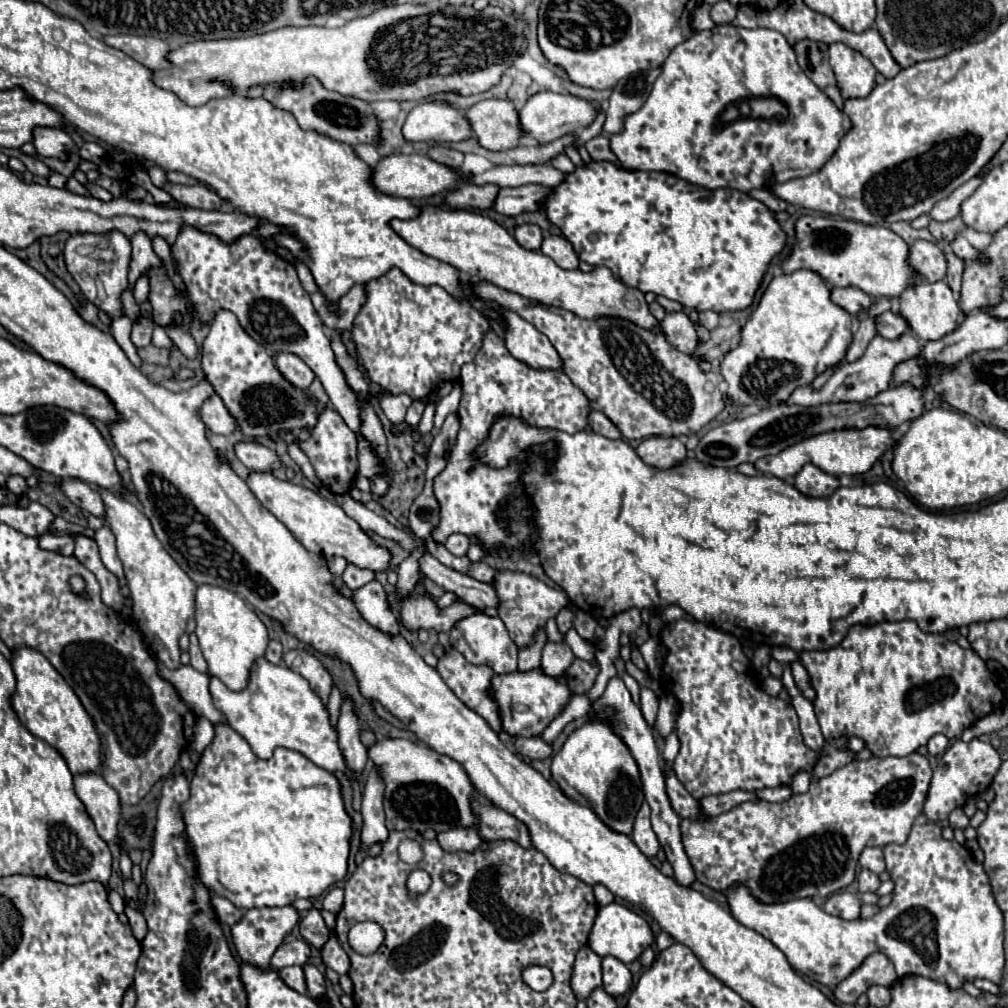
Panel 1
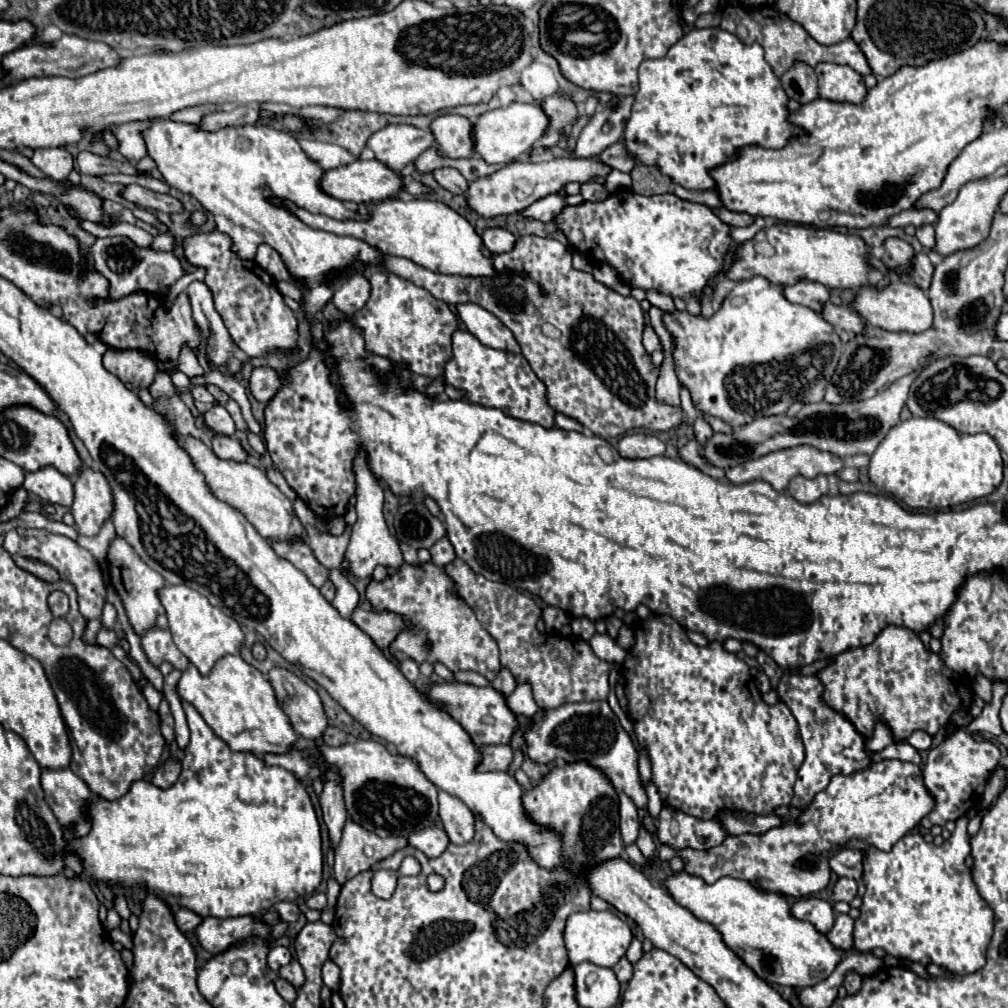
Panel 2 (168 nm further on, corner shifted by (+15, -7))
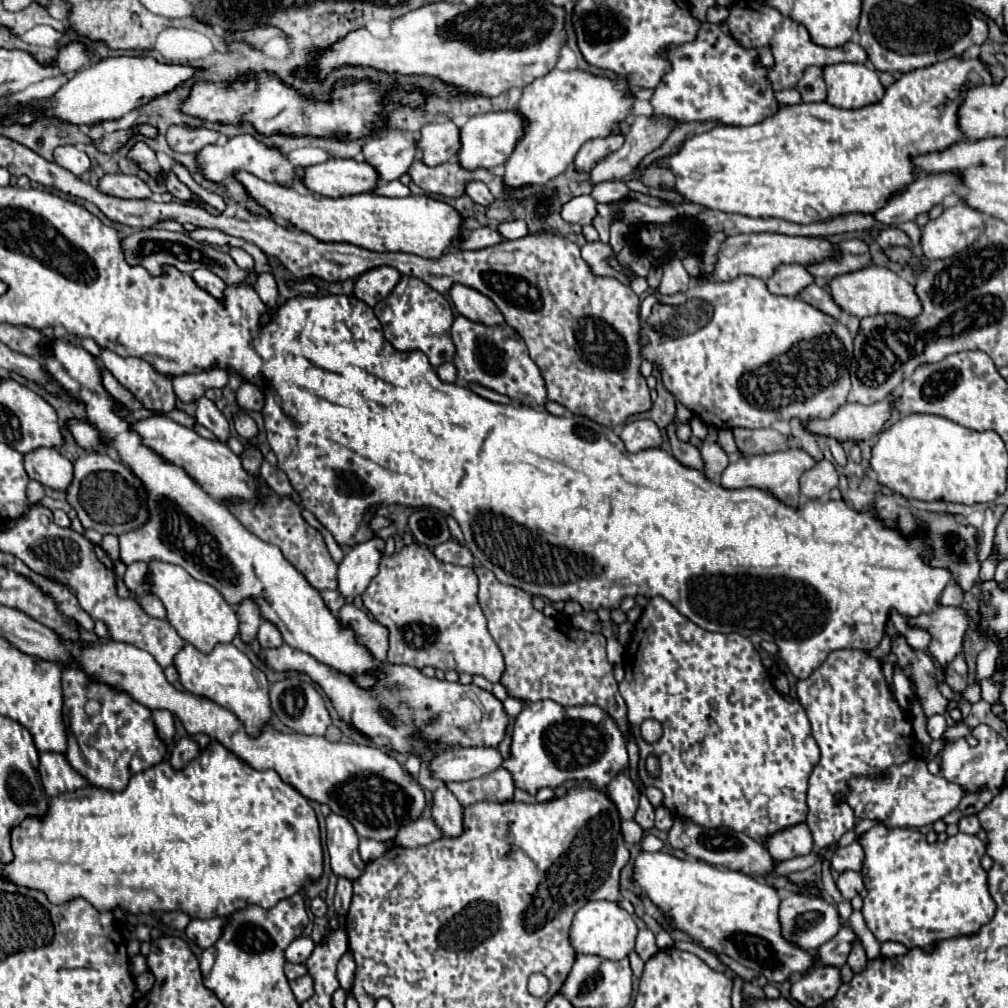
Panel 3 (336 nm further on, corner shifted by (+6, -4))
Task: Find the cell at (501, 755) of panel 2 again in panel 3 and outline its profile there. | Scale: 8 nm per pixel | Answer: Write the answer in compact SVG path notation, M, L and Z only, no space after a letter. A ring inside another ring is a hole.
M453 747L429 763L433 777L445 783L469 781L503 767L503 755L493 747Z

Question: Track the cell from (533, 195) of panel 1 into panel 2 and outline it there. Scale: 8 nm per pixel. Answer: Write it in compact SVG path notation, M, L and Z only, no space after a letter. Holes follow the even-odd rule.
M552 194L552 196L546 196L542 200L538 200L536 204L532 204L532 208L526 208L522 214L524 216L532 216L540 222L554 222L556 216L566 208L566 196L564 194Z

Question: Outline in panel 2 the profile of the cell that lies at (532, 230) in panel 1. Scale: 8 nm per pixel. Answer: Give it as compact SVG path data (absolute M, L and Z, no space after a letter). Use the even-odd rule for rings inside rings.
M486 228L482 232L482 242L484 248L492 254L502 254L502 252L510 252L514 248L514 234L510 234L504 228Z

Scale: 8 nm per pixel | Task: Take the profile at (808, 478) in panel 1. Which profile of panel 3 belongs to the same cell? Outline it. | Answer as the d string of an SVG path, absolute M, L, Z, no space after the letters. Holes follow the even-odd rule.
M819 461L813 469L801 475L801 495L807 499L823 499L839 483L839 473L833 463Z

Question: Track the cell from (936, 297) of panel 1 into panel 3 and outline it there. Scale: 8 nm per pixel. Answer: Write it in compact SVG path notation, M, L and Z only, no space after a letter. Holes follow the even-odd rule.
M869 265L855 273L837 275L831 281L831 295L845 313L855 315L859 319L881 315L881 313L893 313L893 315L899 315L899 317L905 317L911 321L921 315L921 299L917 297L913 285L909 281L901 279L897 273L893 273L887 267Z

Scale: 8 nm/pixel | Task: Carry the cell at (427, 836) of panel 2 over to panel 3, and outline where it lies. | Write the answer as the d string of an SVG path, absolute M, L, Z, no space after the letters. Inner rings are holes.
M417 819L417 821L409 823L407 827L399 829L399 833L395 837L395 845L419 847L419 845L429 845L441 837L443 837L443 833L441 833L441 829L437 829L433 819Z

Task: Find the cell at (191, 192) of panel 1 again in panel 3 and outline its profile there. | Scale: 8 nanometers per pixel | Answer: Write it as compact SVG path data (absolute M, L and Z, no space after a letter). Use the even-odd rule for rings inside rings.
M123 173L105 175L103 179L99 179L99 189L107 195L121 197L121 199L151 199L153 197L153 191L149 189L149 185L137 175L123 175Z

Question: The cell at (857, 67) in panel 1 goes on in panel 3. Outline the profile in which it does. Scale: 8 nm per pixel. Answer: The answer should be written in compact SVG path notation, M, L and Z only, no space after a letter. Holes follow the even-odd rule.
M837 63L825 67L827 101L843 109L859 109L879 101L885 87L873 69L859 63Z

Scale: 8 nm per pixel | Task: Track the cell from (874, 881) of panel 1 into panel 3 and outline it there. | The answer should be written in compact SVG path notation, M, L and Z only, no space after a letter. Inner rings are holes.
M845 871L837 879L837 887L845 899L853 899L863 889L863 877L855 871Z

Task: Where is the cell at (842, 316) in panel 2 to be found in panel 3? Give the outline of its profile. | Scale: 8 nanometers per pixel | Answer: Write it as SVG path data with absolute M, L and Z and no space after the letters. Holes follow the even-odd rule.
M809 285L809 287L805 287L799 297L801 297L803 301L807 301L809 305L817 307L819 311L835 317L835 319L839 319L839 317L843 315L843 309L833 301L831 293L825 291L825 289L821 289L819 285Z

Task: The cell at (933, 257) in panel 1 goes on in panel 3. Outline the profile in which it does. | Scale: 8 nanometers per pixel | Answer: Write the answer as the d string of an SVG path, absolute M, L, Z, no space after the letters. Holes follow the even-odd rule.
M887 227L883 229L879 235L877 235L877 243L883 247L883 249L889 249L889 247L909 247L911 239L897 227Z

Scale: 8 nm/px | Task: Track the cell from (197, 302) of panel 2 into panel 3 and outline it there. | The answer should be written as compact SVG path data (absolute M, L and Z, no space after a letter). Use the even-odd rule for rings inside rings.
M197 269L197 271L193 271L193 275L191 275L193 279L195 279L195 283L201 287L201 289L205 289L211 297L215 297L217 301L223 301L225 297L223 297L223 291L225 291L225 283L215 275L215 273L211 273L209 269Z

